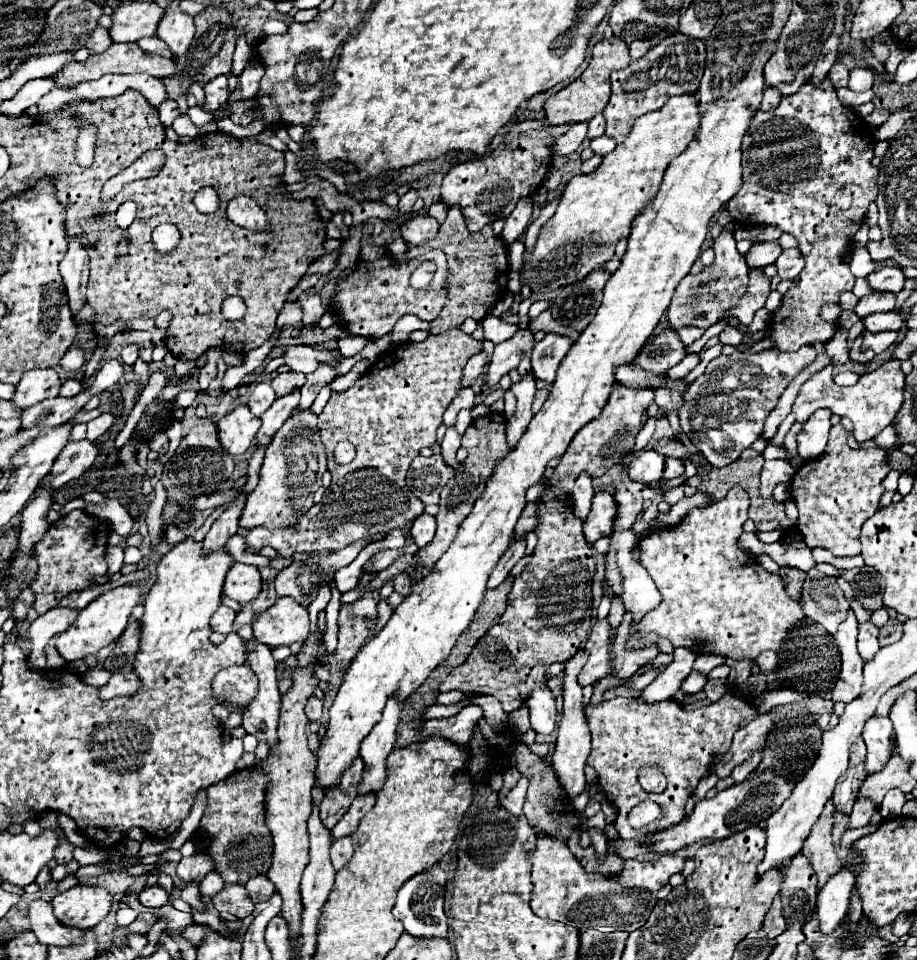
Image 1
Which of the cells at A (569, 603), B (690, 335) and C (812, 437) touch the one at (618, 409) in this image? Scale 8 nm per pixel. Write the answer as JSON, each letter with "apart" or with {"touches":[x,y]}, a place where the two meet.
{"A":{"touches":[558,489]},"B":"apart","C":"apart"}

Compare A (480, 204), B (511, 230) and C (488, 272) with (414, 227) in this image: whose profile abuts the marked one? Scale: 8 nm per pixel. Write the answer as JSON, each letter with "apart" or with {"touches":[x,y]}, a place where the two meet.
{"A":"apart","B":"apart","C":{"touches":[429,241]}}

